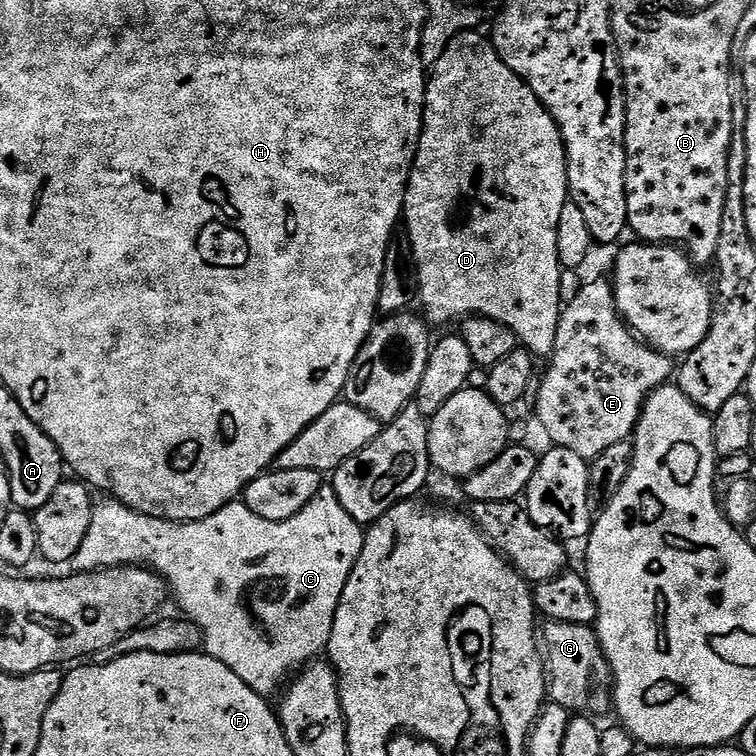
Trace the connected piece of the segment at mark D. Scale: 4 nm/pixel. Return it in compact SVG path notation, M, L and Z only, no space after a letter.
M479 31L459 32L442 50L438 62L431 65L430 75L424 89L424 129L420 132L420 141L416 144L416 157L412 163L412 173L408 179L408 189L404 195L403 227L408 227L406 239L412 248L414 265L414 284L418 289L418 300L424 303L428 311L427 319L436 324L444 324L448 316L459 317L461 314L489 316L499 324L506 325L516 336L517 341L532 354L533 357L551 357L554 342L558 334L558 322L562 311L559 298L559 276L561 272L558 258L558 218L562 218L562 206L570 203L568 194L568 163L564 139L554 122L552 115L542 106L540 99L530 90L530 86L492 47L487 35L479 36Z

